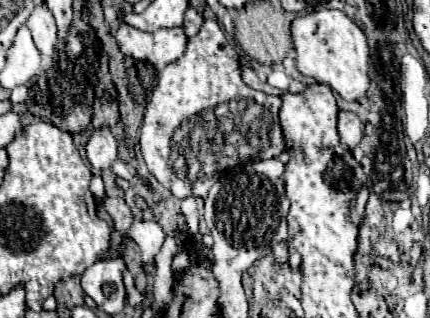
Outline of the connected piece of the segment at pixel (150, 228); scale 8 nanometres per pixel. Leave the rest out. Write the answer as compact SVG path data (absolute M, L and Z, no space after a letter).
M137 217L137 219L134 219L127 235L141 247L145 273L153 273L155 271L155 255L159 253L163 241L165 241L163 227L153 219Z

